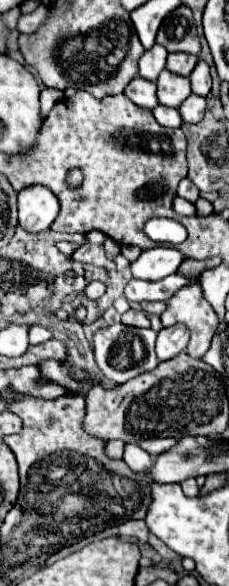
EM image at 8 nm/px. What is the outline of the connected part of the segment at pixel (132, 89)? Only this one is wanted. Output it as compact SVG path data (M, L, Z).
M137 75L137 77L127 85L125 95L127 95L135 105L139 105L139 107L143 107L143 109L155 109L155 105L159 103L155 91L157 91L157 85L155 85L153 81L147 81L147 79L143 79L143 77Z

